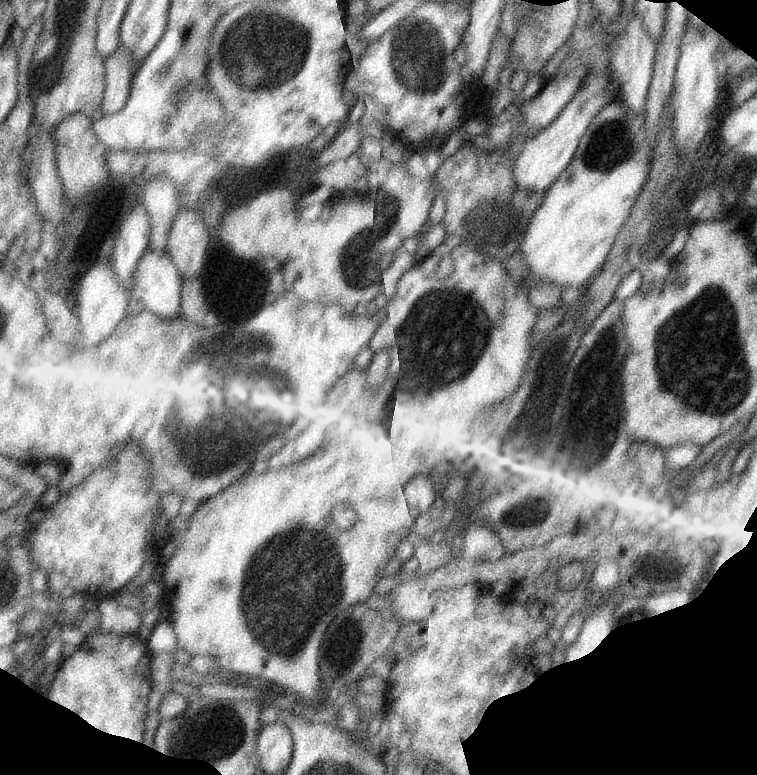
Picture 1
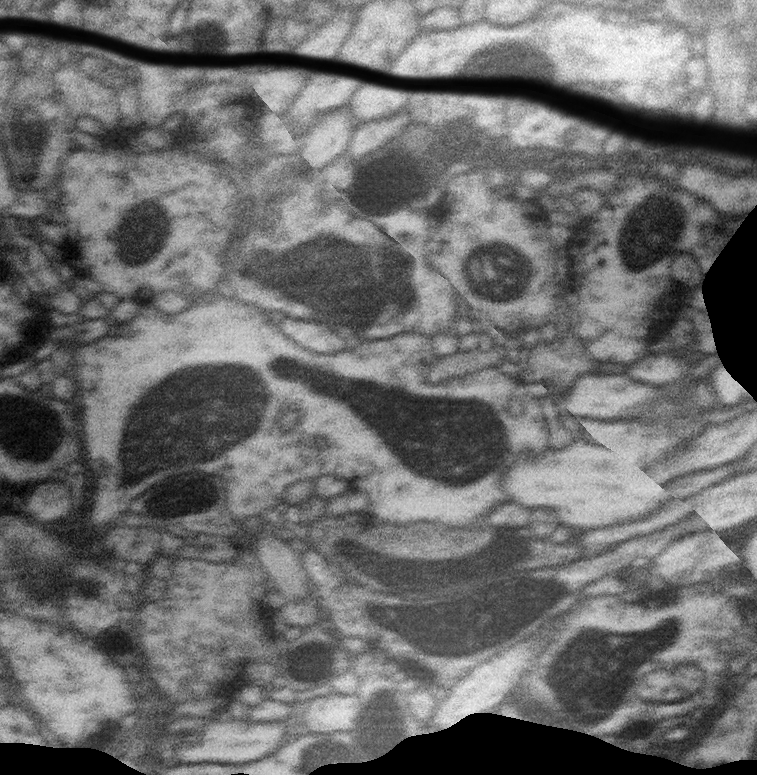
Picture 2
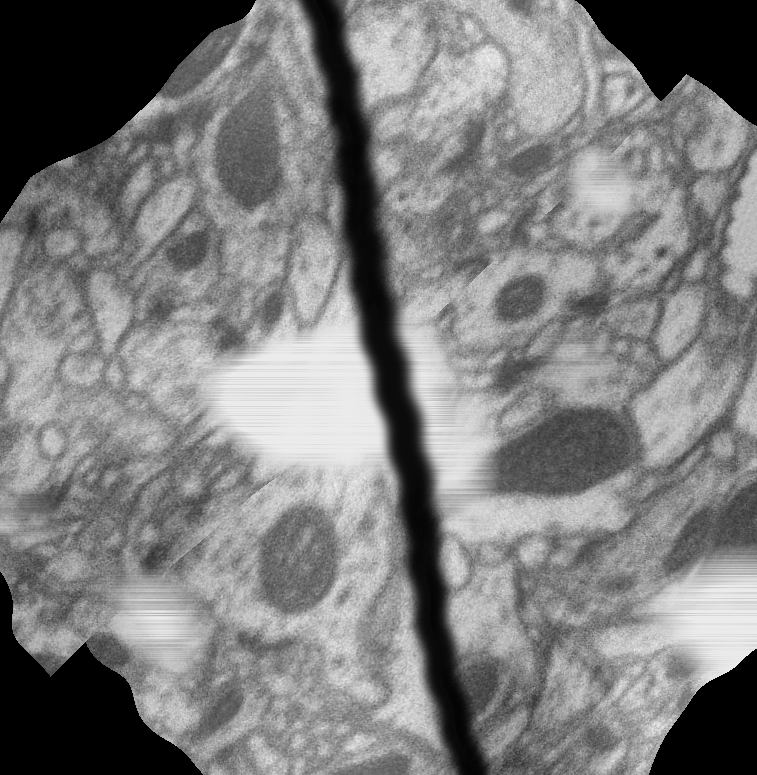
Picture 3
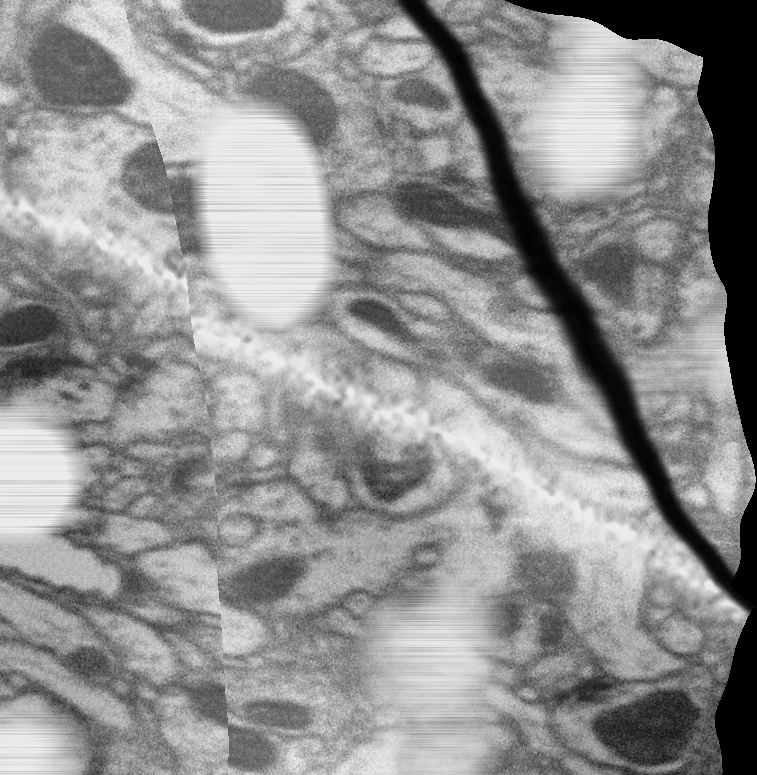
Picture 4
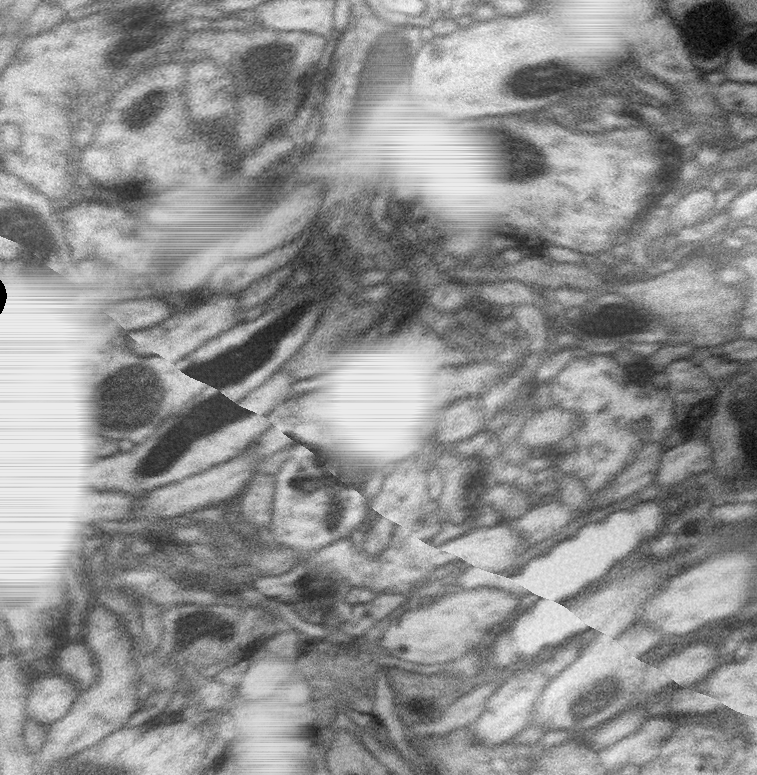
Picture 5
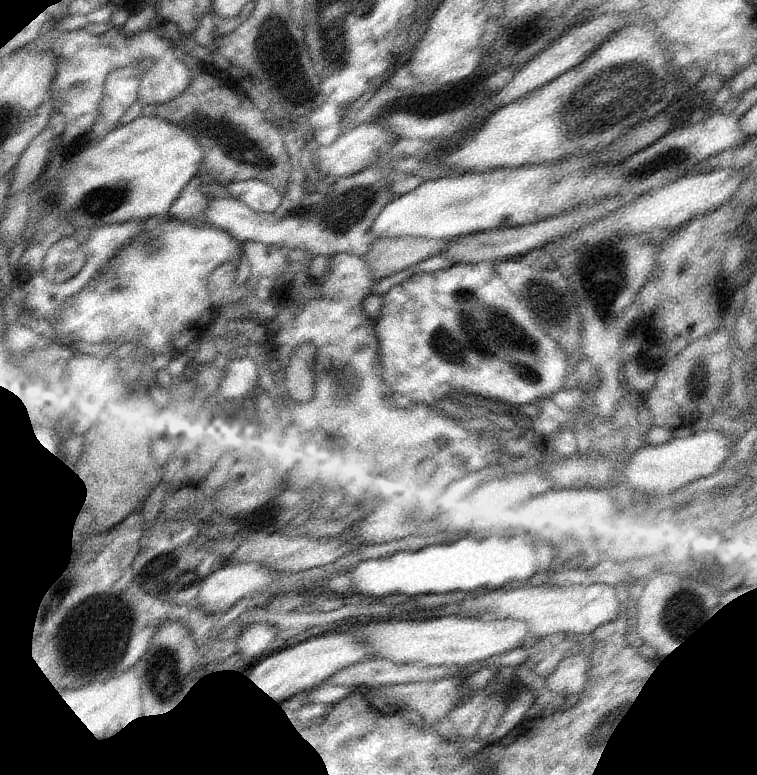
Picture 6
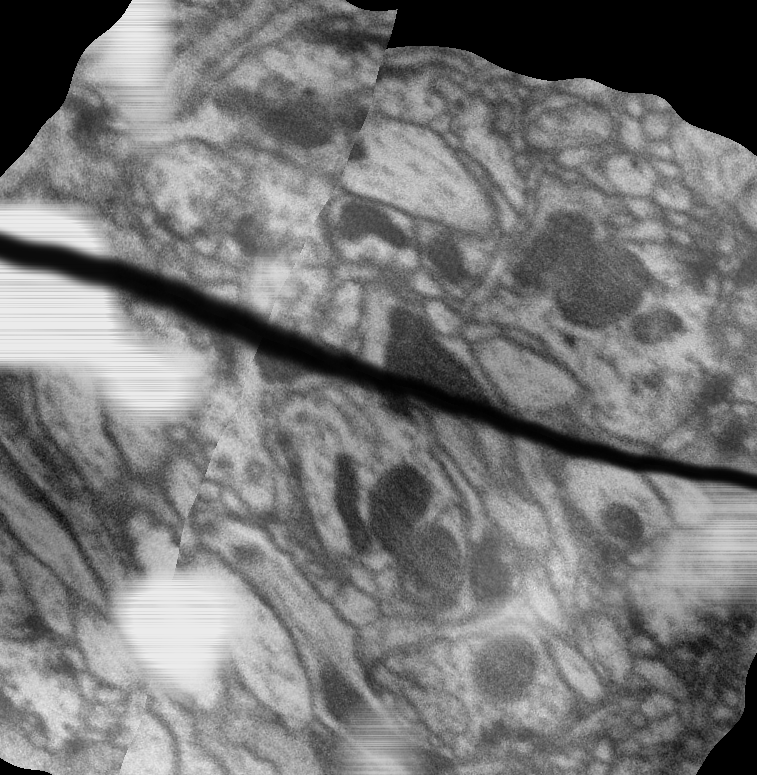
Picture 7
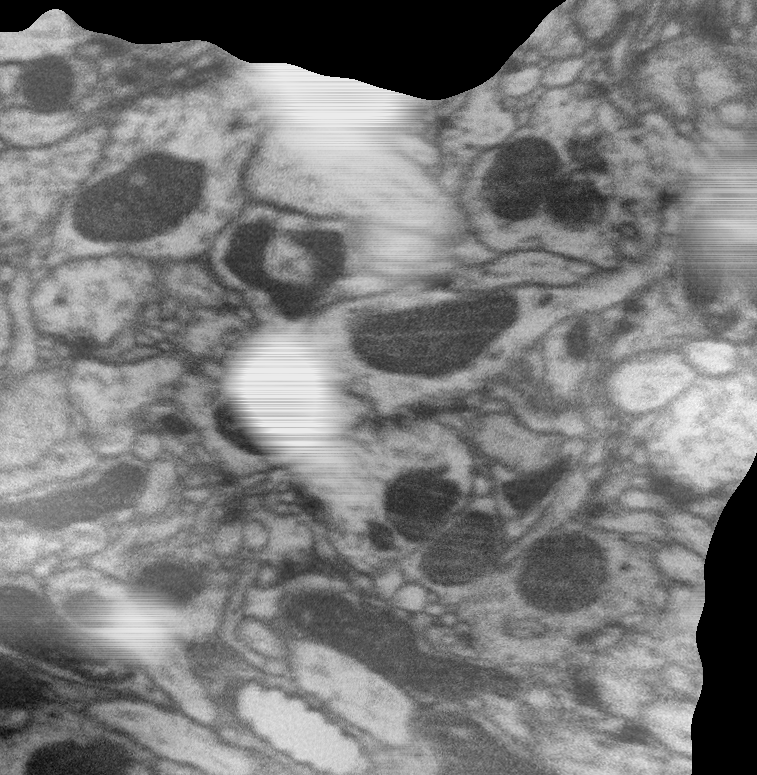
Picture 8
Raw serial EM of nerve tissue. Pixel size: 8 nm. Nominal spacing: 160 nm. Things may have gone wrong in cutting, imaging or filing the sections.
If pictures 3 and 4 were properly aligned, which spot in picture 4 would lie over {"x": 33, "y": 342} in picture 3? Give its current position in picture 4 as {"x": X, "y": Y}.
{"x": 493, "y": 69}

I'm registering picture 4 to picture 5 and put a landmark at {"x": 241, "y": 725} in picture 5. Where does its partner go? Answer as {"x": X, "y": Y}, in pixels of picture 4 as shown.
{"x": 495, "y": 726}

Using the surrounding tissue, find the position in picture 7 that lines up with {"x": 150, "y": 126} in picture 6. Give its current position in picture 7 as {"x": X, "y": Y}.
{"x": 420, "y": 142}

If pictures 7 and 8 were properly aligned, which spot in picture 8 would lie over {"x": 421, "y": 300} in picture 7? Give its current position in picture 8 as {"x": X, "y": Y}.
{"x": 352, "y": 283}

